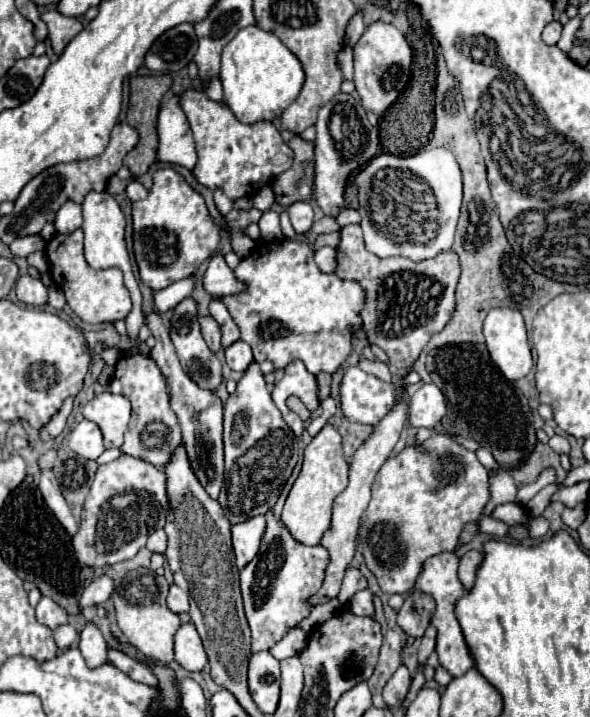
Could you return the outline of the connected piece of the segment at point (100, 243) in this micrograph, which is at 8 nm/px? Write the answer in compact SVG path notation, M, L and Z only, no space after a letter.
M90 191L82 203L82 213L84 213L84 223L82 223L82 231L84 231L84 257L88 261L90 267L94 269L108 269L108 267L118 267L124 271L124 281L131 300L132 311L126 317L126 329L128 329L128 337L130 341L138 341L138 329L144 325L144 317L142 317L142 294L139 289L138 281L132 275L132 265L128 259L128 251L126 251L126 243L124 243L124 213L120 211L116 199L112 195L104 193L96 193Z

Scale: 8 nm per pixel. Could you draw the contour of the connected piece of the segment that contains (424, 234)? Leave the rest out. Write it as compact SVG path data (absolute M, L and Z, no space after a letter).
M442 147L422 148L412 157L376 155L354 177L366 249L378 257L426 261L450 251L461 213L462 173L454 155Z

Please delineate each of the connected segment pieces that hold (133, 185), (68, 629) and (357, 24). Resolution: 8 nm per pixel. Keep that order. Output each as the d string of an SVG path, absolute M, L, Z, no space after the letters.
M132 179L128 183L128 187L126 187L126 195L130 197L130 201L138 201L138 199L144 199L148 195L148 191L146 191L146 187L138 179Z
M62 625L54 631L54 639L56 639L56 645L60 649L68 649L76 641L76 637L78 637L78 633L72 625Z
M360 13L354 15L354 19L350 19L348 29L346 29L346 43L348 43L350 47L354 47L354 45L358 43L358 39L362 37L364 29L366 29L366 25L364 25L364 21L362 21L362 15L360 15Z

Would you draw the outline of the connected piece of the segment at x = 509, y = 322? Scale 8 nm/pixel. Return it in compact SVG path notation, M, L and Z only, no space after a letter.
M492 309L484 321L486 347L506 379L518 381L530 373L534 361L526 325L516 309Z

